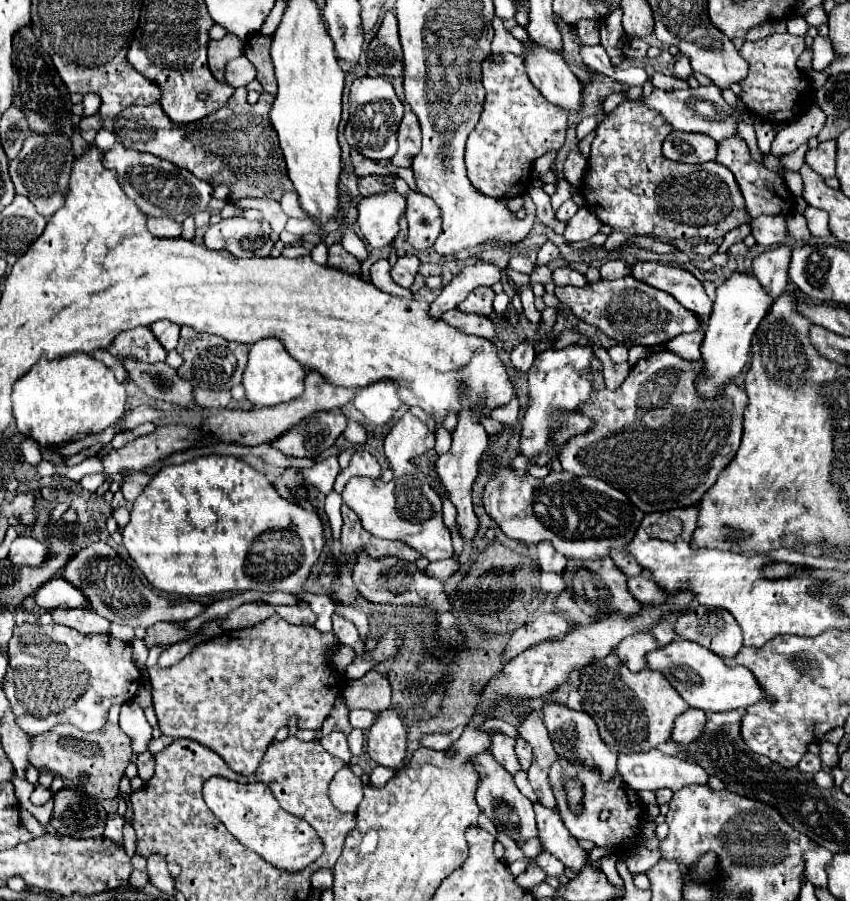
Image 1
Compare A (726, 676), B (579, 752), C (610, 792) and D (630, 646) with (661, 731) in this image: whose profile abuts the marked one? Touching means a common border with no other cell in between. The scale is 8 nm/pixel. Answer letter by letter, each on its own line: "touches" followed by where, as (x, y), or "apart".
A: touches (670, 684)
B: touches (599, 733)
C: apart
D: touches (626, 665)

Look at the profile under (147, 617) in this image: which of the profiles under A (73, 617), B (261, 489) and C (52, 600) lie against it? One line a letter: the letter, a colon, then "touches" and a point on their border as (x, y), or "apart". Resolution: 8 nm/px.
A: touches (100, 615)
B: touches (165, 593)
C: touches (78, 587)

